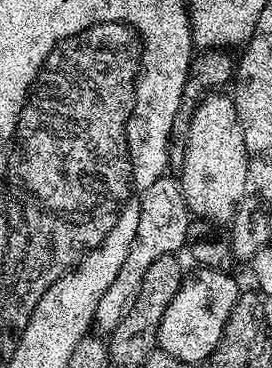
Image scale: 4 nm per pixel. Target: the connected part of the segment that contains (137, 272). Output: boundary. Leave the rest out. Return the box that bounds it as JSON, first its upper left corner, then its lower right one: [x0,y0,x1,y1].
[93,175,193,335]

